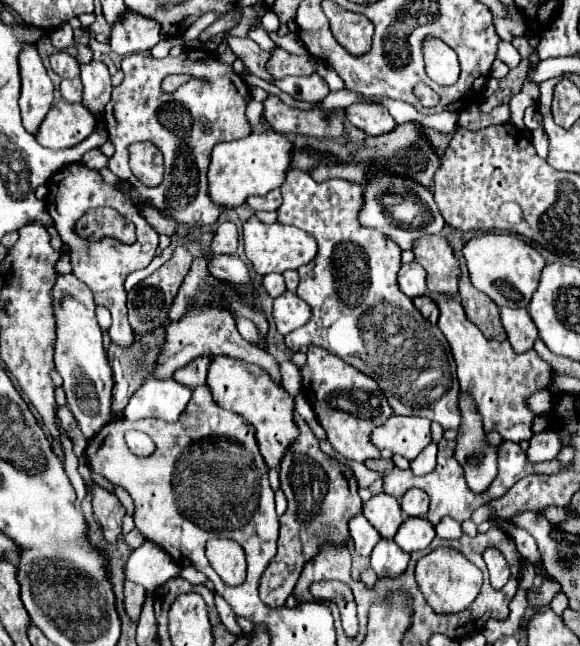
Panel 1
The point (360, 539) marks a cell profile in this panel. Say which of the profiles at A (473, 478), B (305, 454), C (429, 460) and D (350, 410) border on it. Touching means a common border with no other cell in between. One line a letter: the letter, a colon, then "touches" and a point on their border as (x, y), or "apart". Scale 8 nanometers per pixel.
A: apart
B: touches (347, 525)
C: apart
D: apart

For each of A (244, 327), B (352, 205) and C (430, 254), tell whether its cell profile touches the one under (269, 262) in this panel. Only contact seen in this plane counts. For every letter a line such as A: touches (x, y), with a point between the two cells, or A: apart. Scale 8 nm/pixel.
A: apart
B: touches (307, 234)
C: apart

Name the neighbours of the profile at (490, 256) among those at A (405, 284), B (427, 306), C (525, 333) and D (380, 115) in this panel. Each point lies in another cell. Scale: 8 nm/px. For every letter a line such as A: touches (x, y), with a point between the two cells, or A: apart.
A: apart
B: apart
C: touches (512, 307)
D: apart

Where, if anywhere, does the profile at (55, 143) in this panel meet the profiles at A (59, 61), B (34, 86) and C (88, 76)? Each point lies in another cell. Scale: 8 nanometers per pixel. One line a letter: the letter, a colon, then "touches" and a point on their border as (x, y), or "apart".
A: apart
B: touches (45, 117)
C: touches (90, 110)

